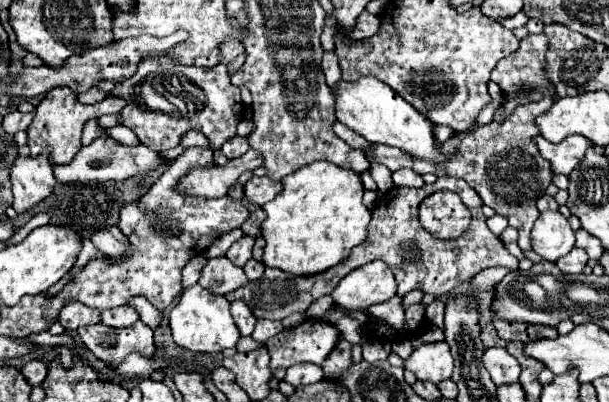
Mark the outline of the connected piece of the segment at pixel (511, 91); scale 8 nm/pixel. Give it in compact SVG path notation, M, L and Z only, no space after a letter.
M530 34L520 40L520 48L516 52L502 58L496 64L496 68L492 70L492 80L502 88L502 94L506 96L506 110L508 112L512 112L518 104L540 100L544 96L554 96L552 84L542 76L546 50L548 50L548 38L544 34Z

